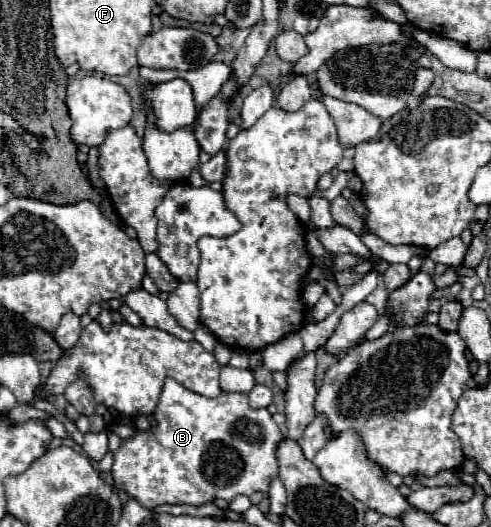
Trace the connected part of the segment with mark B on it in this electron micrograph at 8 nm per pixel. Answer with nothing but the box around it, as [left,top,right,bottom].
[113,378,283,510]

